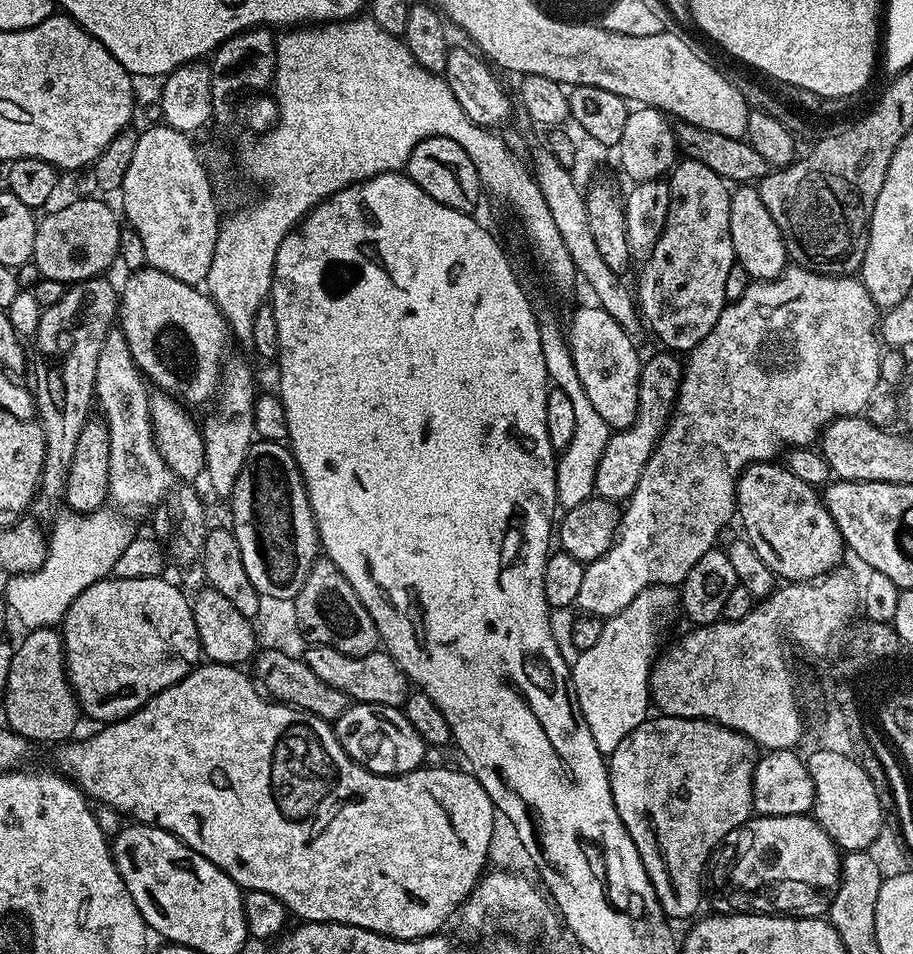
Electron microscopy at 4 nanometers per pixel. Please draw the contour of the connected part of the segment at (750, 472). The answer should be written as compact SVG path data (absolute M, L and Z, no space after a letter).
M757 462L751 464L749 468L744 469L744 473L740 475L740 481L736 484L736 512L738 513L738 520L744 523L743 535L747 541L752 544L754 550L757 551L758 557L762 558L762 562L769 567L772 573L775 573L781 581L795 582L798 580L807 580L809 582L813 580L819 580L831 573L833 569L837 567L836 564L843 556L846 556L846 545L842 534L838 530L838 526L834 522L834 518L830 518L830 510L826 510L824 501L819 491L815 492L802 477L796 472L791 472L788 468L783 468L782 465L776 464L777 462Z

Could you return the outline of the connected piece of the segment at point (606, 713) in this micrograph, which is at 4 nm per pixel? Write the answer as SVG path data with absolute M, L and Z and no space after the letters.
M654 584L642 590L642 594L638 594L630 606L607 617L598 642L594 642L590 650L579 653L576 661L571 661L572 695L584 715L586 726L590 726L590 734L594 734L598 750L606 758L618 750L622 738L626 738L630 730L638 730L638 726L649 719L648 674L661 647L660 627L667 622L672 607L676 608L677 604L675 587Z

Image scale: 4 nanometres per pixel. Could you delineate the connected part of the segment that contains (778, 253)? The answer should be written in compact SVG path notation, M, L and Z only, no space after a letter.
M740 186L730 198L730 242L734 246L736 263L746 270L753 281L777 280L785 268L789 267L788 251L784 245L784 235L780 233L778 222L770 218L766 202L762 202L759 187Z

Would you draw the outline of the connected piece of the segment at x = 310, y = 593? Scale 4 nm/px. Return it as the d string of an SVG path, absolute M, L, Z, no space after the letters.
M317 559L302 590L296 595L295 604L300 634L309 645L330 646L351 656L365 656L377 651L380 635L374 626L374 618L370 618L366 606L362 606L358 594L354 594L354 586L346 582L332 560Z

